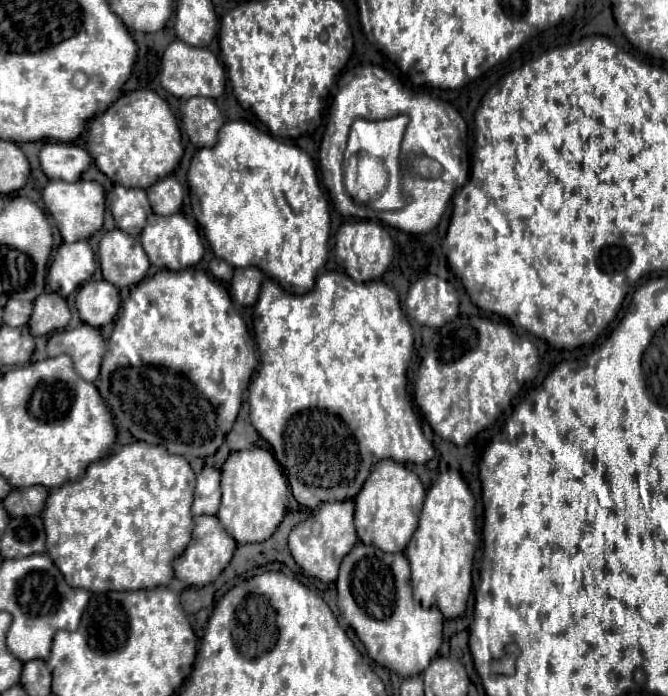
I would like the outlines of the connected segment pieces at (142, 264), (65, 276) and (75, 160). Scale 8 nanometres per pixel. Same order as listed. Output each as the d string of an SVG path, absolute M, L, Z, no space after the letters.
M112 229L102 237L98 259L104 279L116 287L140 283L150 267L140 241L120 229Z
M86 241L62 243L48 269L48 289L62 297L76 291L96 269L94 251Z
M46 143L40 151L42 171L50 179L78 181L90 163L88 151L74 143Z

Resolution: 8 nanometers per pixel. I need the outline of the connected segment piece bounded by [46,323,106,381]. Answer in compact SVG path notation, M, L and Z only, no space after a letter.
M82 323L76 329L64 329L54 333L48 339L46 351L50 357L62 355L62 353L70 355L78 375L86 381L96 381L100 373L102 357L106 353L106 343L98 329Z

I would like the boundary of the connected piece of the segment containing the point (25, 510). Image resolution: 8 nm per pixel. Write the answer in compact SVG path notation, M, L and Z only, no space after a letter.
M44 485L12 489L10 495L2 501L10 517L30 517L40 515L48 497L48 489Z

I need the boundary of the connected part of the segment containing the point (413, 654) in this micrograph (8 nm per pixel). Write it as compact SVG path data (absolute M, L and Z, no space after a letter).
M356 543L344 557L336 579L338 609L344 621L356 631L368 657L400 677L416 677L428 667L438 655L444 625L444 617L436 607L422 609L414 603L408 581L410 563L404 553L384 553L364 543Z

